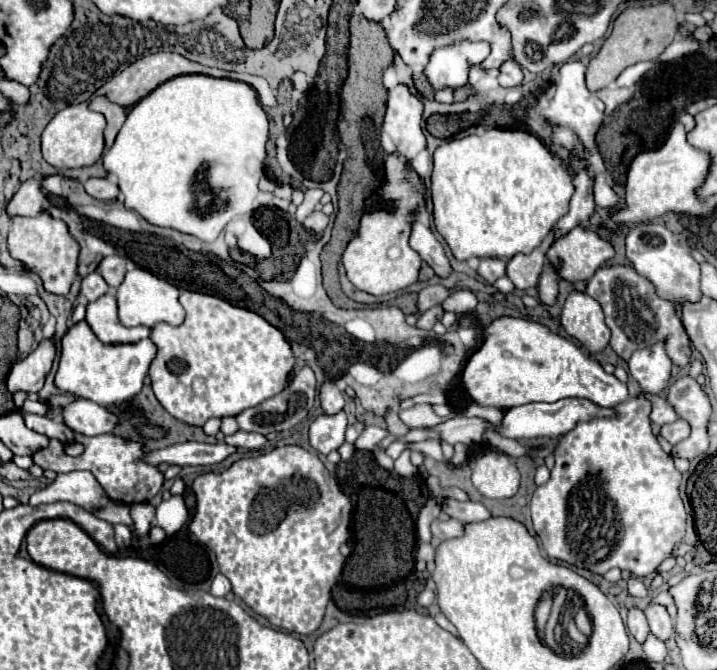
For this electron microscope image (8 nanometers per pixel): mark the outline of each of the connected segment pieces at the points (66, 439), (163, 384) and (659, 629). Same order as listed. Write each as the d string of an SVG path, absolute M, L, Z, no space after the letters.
M24 414L24 422L30 430L46 434L48 438L56 438L62 444L74 444L74 432L70 428L66 428L66 424L62 422L54 422L46 416L38 416L38 414Z
M180 292L180 304L184 304L186 320L180 326L156 324L150 332L150 340L156 344L158 354L150 366L152 388L158 402L180 422L190 426L204 426L208 418L238 416L246 408L254 408L264 400L280 394L286 386L288 374L294 368L294 354L280 330L270 326L256 312L238 308L210 294Z
M650 604L650 606L644 610L644 614L646 614L646 618L648 618L650 632L652 632L658 640L666 642L666 640L672 636L672 632L674 632L674 624L672 624L672 618L668 616L666 608L664 608L664 606L656 606L656 604Z

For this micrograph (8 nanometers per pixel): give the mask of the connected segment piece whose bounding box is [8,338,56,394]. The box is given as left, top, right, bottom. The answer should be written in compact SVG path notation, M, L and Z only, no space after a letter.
M46 338L38 344L38 348L24 360L18 360L8 376L8 390L14 394L18 390L36 394L44 386L44 378L48 376L52 362L56 358L56 346L52 338Z

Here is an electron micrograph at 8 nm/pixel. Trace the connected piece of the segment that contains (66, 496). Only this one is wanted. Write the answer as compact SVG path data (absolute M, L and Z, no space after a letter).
M68 472L58 474L54 482L50 482L46 488L36 490L30 496L30 504L52 504L52 502L72 502L86 512L94 512L98 508L104 508L110 498L104 492L104 488L98 484L98 480L90 472Z

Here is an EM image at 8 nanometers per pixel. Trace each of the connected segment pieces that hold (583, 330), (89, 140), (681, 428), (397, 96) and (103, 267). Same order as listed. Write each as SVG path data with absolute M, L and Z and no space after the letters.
M572 290L568 294L560 324L570 336L580 340L588 352L604 350L610 340L610 330L604 324L600 302L580 290Z
M86 102L66 106L60 110L50 124L46 126L42 134L42 154L48 164L54 168L80 168L80 166L92 166L104 150L104 126L106 120L102 114L88 110Z
M678 418L678 420L672 422L672 424L664 424L664 426L660 428L660 434L662 434L670 444L678 444L680 440L688 438L688 434L690 434L690 424L688 424L686 420Z
M396 86L388 92L388 108L382 130L392 138L398 156L408 164L426 148L426 138L420 128L422 102L410 94L406 86Z
M106 256L100 266L98 266L98 272L102 274L102 278L112 286L112 288L118 288L124 280L124 274L126 274L126 266L124 266L124 258L122 256Z

